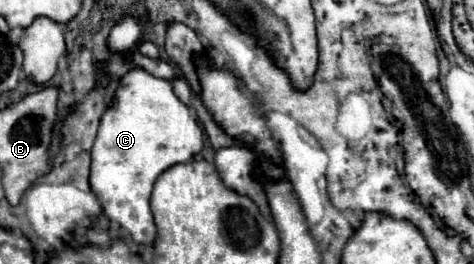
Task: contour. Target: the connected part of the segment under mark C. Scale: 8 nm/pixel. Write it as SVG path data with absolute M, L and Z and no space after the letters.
M132 68L120 80L120 86L114 94L112 106L104 112L98 128L98 136L92 148L92 168L90 168L90 186L92 192L98 196L102 210L112 222L118 222L126 228L134 242L138 244L152 244L156 236L156 226L150 210L150 194L156 178L170 166L178 162L190 162L204 146L202 128L198 126L196 118L190 116L190 108L180 102L174 94L172 84L168 80L156 78L142 68Z

